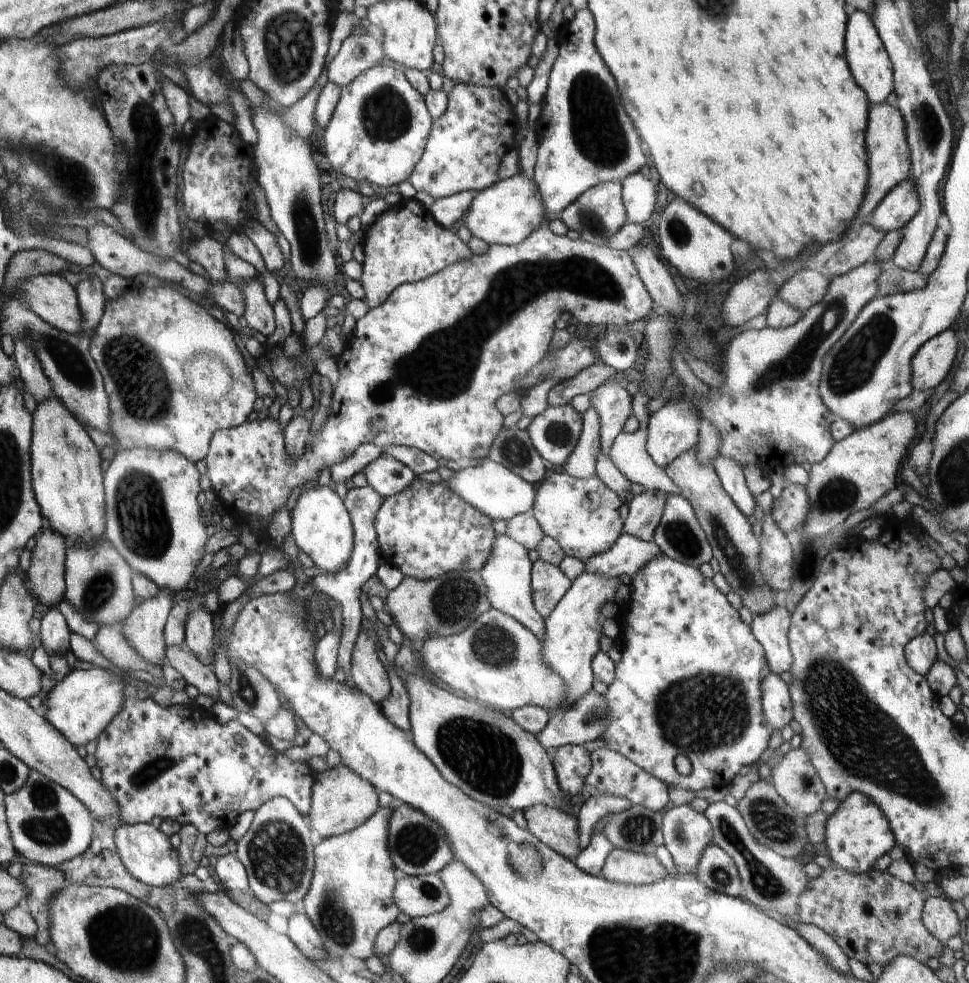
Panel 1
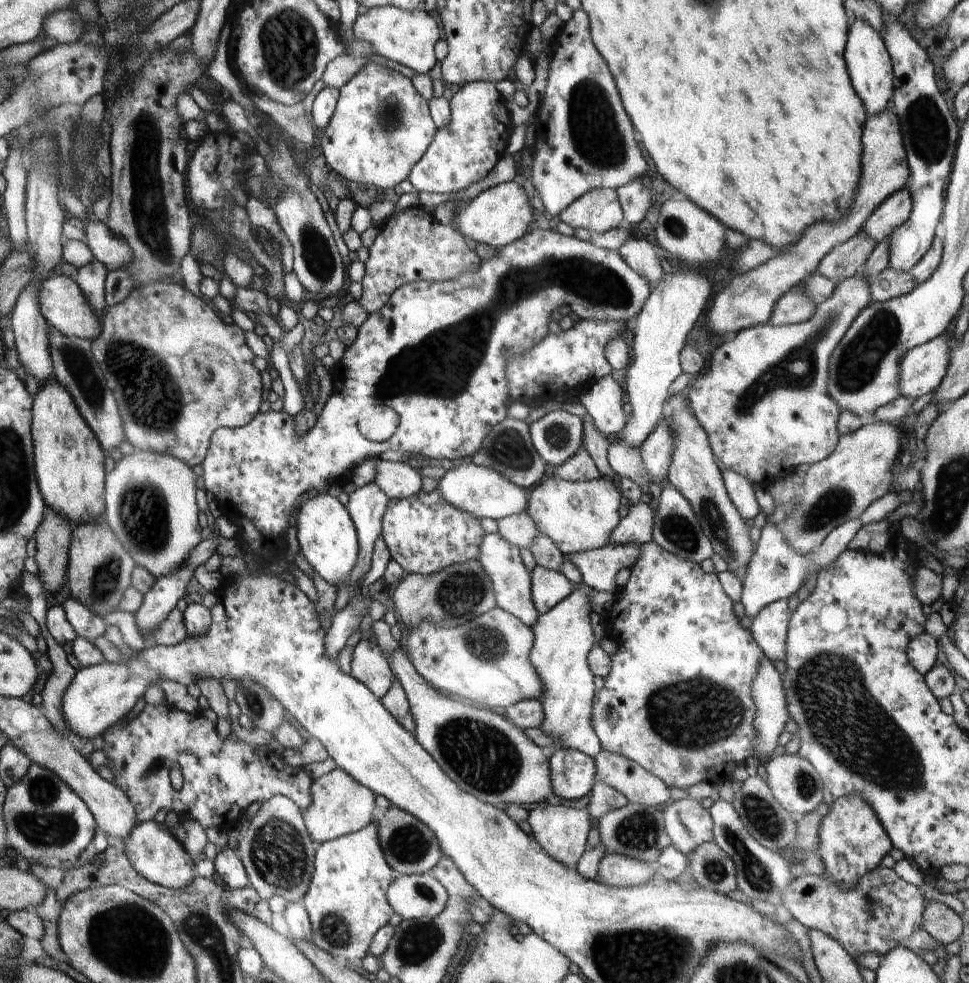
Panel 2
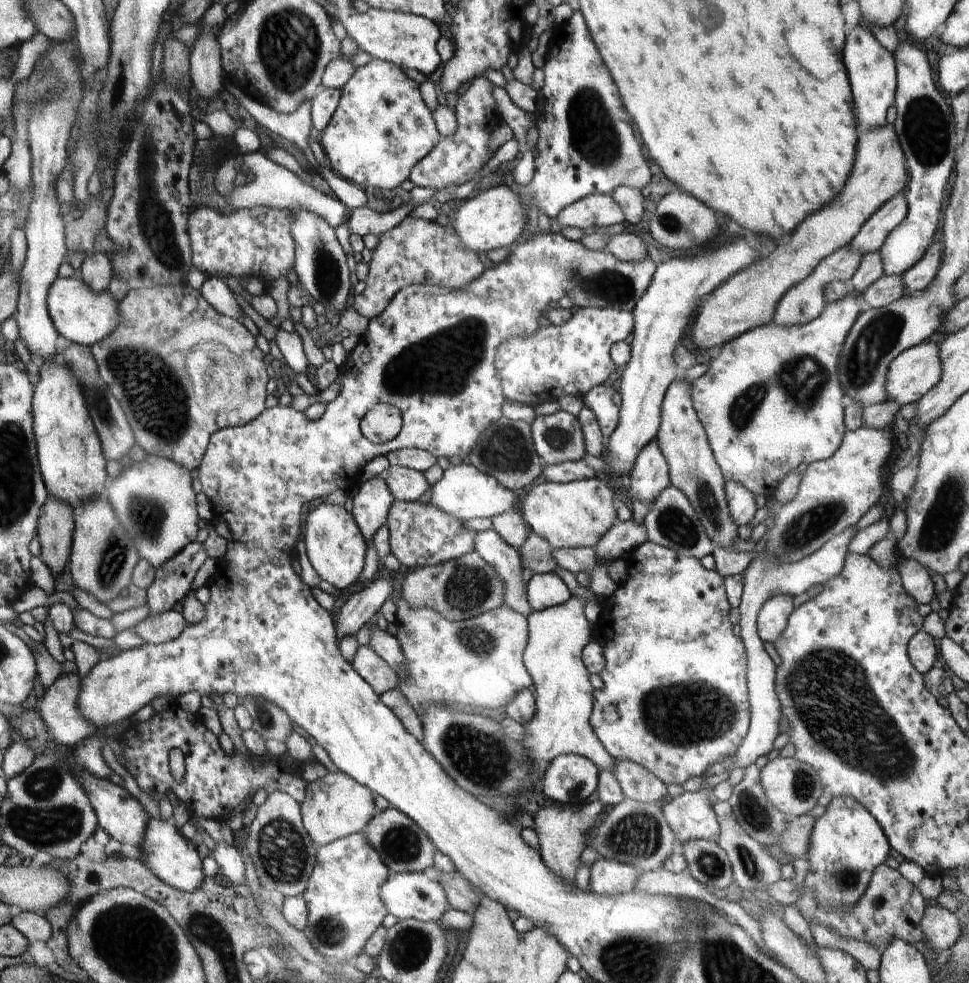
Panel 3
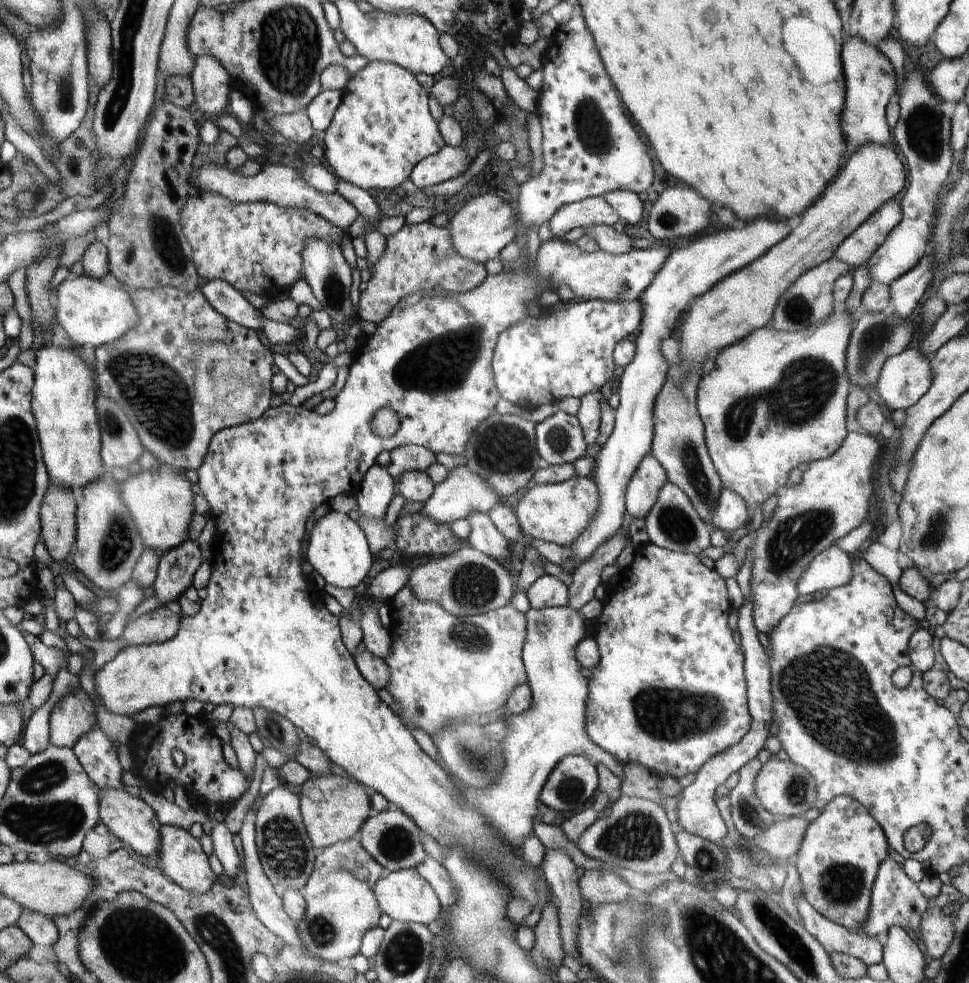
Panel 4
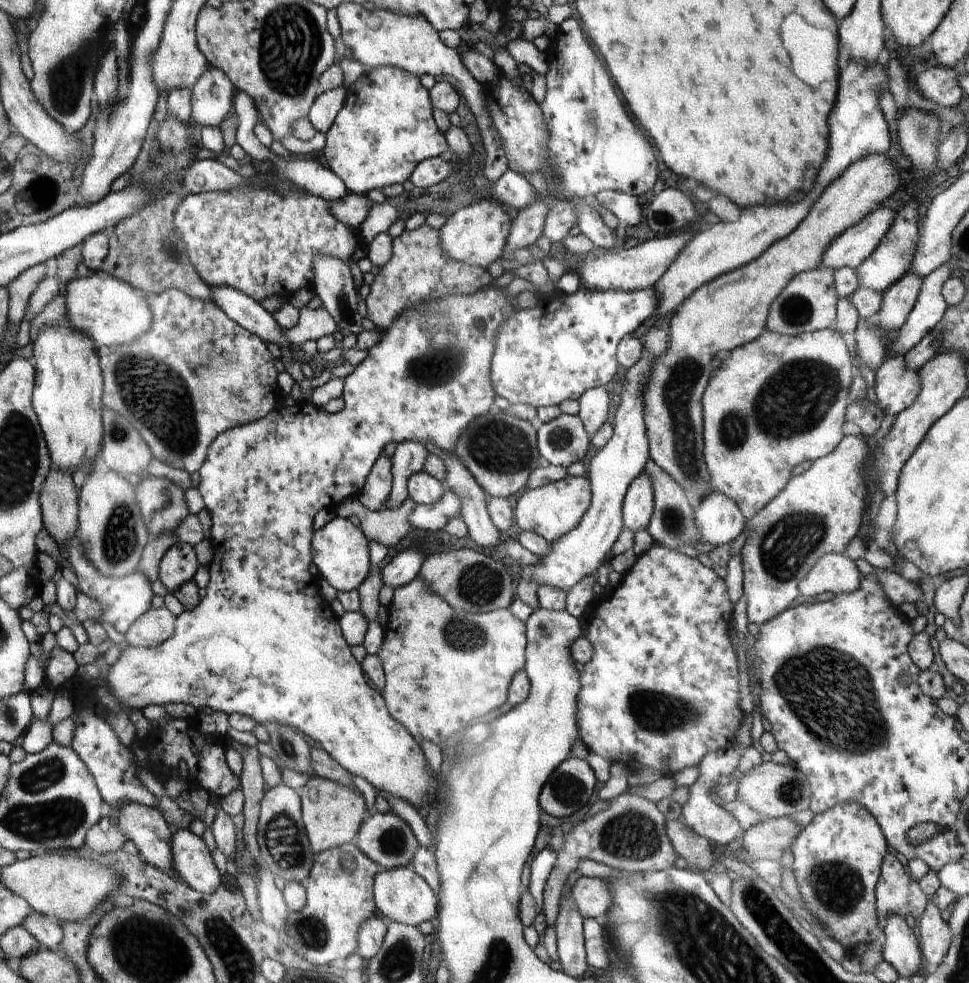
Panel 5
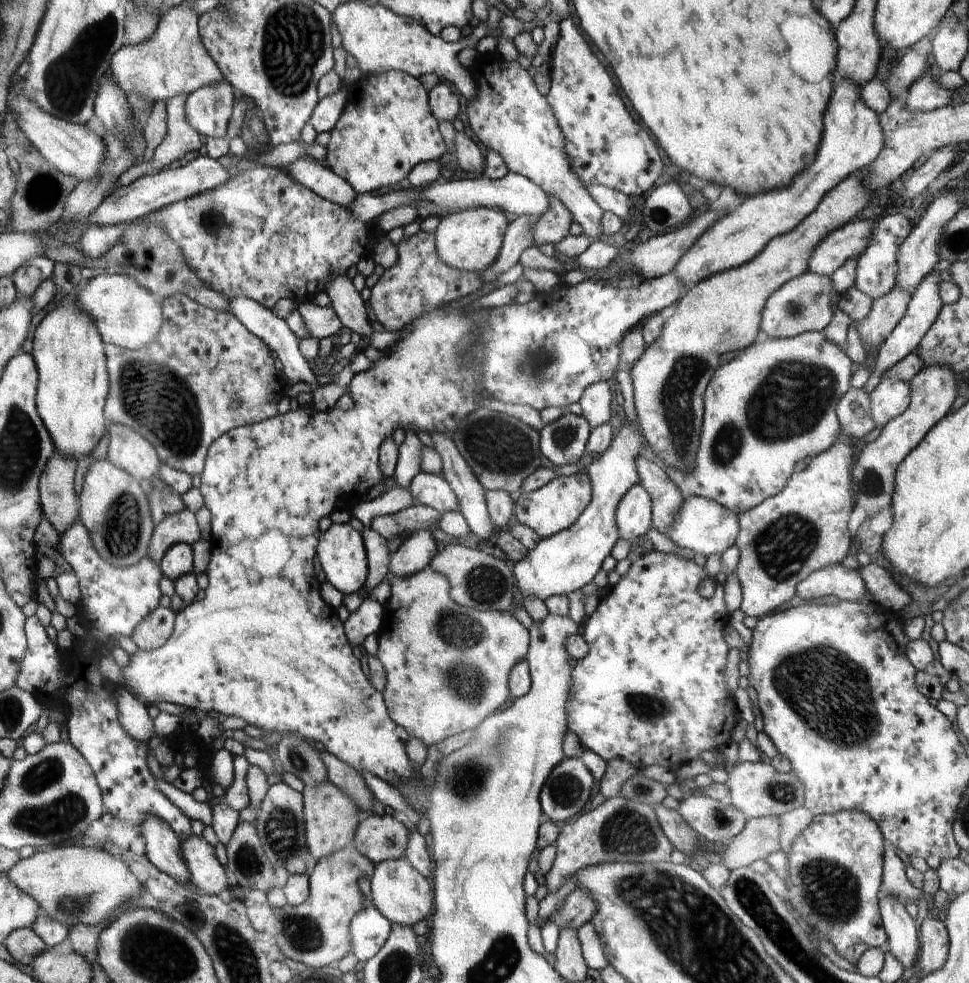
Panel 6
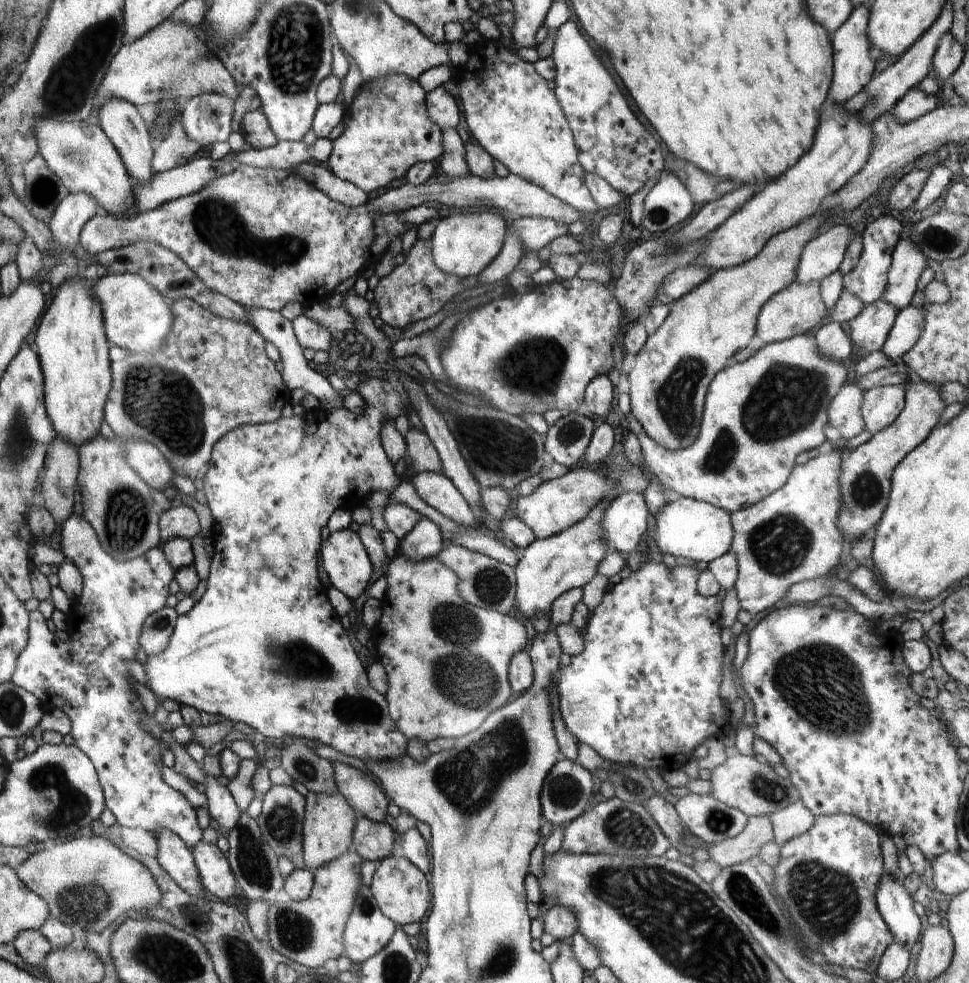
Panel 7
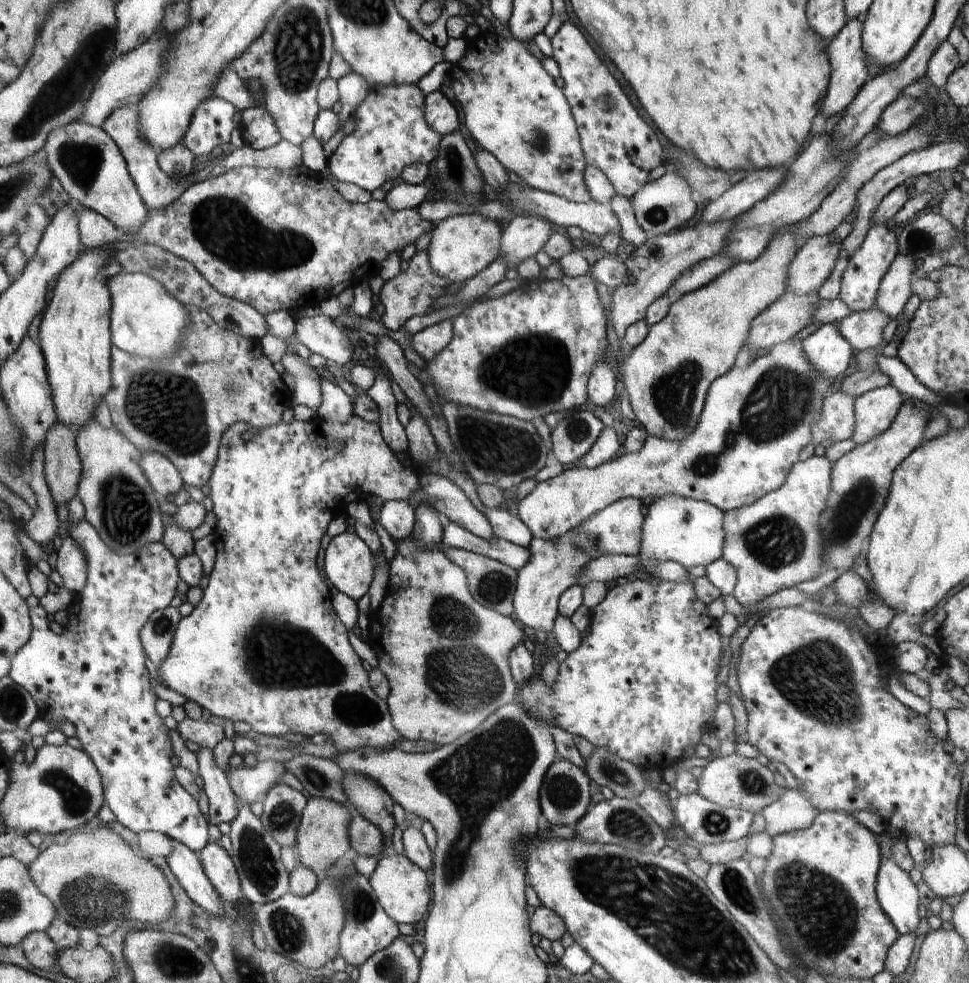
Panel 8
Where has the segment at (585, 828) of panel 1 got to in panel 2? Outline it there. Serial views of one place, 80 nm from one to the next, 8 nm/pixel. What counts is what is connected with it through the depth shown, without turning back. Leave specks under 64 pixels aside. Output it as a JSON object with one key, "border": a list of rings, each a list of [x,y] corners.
{"border":[[[596,781],[591,788],[590,795],[582,804],[587,809],[589,820],[598,824],[607,812],[622,808],[628,803],[629,800],[614,787],[602,781]]]}

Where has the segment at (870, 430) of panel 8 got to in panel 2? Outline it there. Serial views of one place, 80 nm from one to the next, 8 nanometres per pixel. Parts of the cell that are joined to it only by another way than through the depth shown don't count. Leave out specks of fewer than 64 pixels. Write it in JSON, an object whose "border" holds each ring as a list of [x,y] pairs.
{"border":[[[944,332],[903,355],[899,379],[901,396],[916,400],[937,390],[947,372],[951,355],[950,339],[947,335]]]}

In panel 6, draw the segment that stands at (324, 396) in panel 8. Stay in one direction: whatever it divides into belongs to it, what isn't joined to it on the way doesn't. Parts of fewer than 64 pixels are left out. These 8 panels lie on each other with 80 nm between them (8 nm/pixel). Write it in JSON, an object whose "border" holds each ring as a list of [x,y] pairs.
{"border":[[[242,295],[228,298],[228,302],[228,311],[238,319],[238,322],[241,322],[249,331],[257,335],[259,339],[269,343],[270,348],[278,354],[278,358],[282,362],[283,373],[286,374],[288,382],[291,382],[291,384],[308,382],[312,386],[312,392],[320,386],[316,379],[318,376],[312,372],[307,360],[300,352],[299,338],[288,328],[283,319],[272,313],[270,309],[258,304],[255,300]]]}

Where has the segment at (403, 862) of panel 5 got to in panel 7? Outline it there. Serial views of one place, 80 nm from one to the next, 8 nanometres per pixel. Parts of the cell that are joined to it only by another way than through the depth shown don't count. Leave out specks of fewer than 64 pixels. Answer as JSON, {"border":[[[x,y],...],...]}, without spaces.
{"border":[[[364,816],[358,819],[357,828],[354,829],[354,851],[363,860],[375,863],[384,860],[396,852],[398,842],[398,833],[386,821],[380,823]]]}

